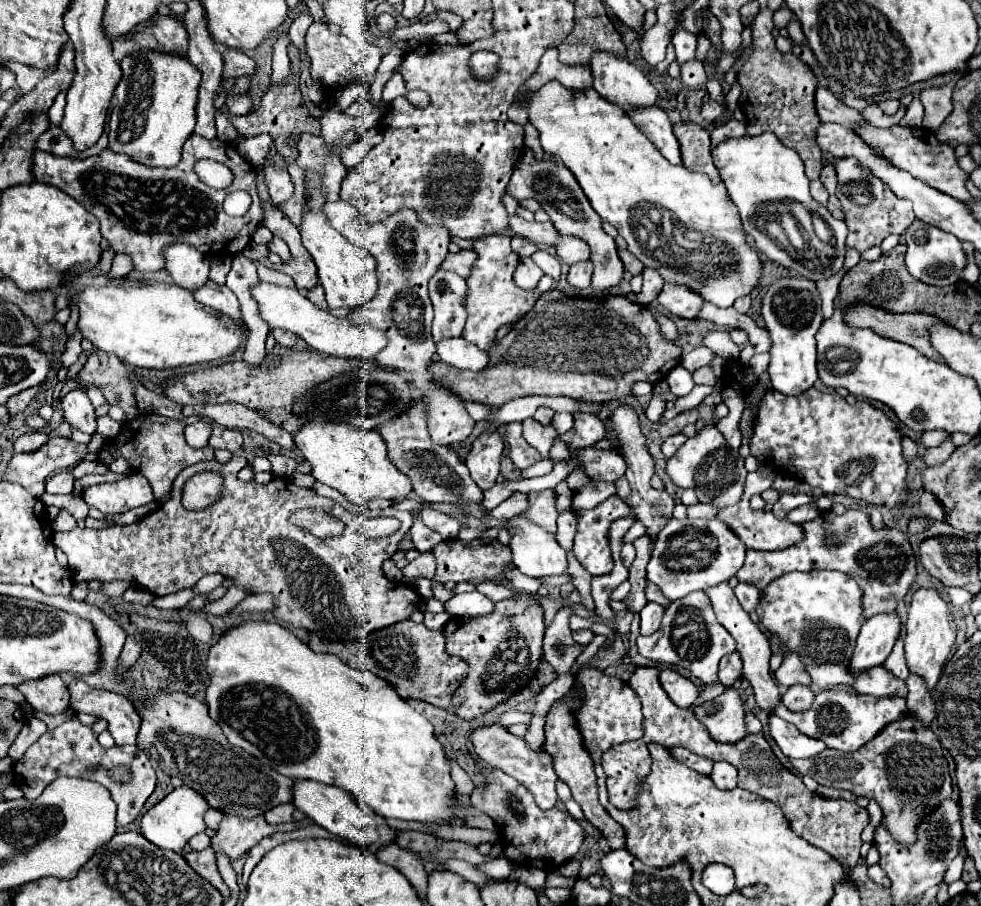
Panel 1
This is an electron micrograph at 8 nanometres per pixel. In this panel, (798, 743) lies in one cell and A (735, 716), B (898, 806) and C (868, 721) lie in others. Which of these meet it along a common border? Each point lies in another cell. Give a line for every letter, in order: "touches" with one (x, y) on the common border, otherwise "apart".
A: apart
B: touches (807, 757)
C: touches (799, 729)

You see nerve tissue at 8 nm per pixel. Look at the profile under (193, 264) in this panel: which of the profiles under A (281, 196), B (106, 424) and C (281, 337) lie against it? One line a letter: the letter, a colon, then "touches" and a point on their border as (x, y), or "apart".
A: apart
B: apart
C: apart

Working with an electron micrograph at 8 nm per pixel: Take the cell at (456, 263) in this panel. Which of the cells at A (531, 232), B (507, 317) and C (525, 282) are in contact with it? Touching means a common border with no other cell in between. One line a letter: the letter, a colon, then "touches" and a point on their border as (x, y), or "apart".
A: apart
B: touches (475, 261)
C: apart

